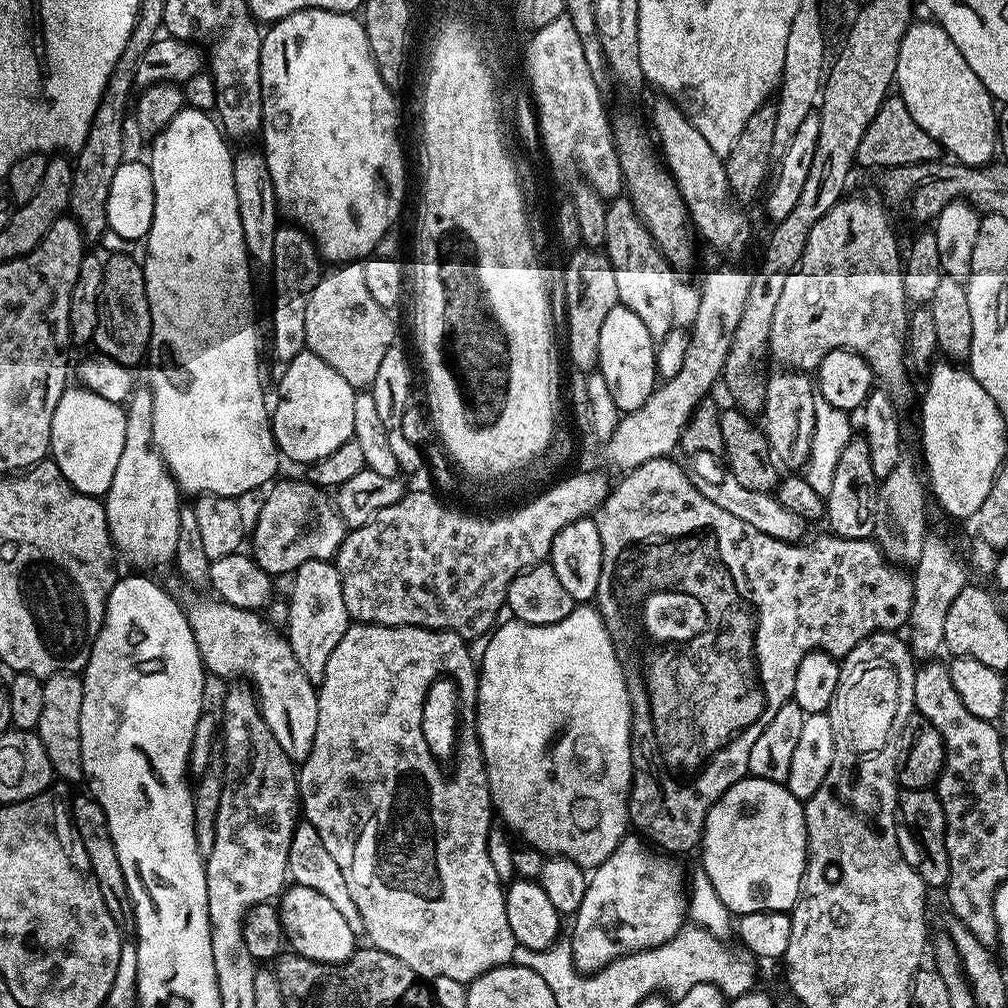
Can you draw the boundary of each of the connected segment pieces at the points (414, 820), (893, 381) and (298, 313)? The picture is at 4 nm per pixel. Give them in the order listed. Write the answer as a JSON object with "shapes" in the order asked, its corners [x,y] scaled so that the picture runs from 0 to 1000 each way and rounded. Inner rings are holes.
{"shapes":[[[[346,618],[343,629],[339,629],[338,635],[335,636],[335,641],[331,641],[331,649],[327,649],[327,657],[323,657],[323,669],[315,676],[315,686],[313,688],[313,691],[315,692],[315,724],[312,724],[312,740],[308,744],[308,748],[296,762],[296,798],[300,803],[301,813],[305,816],[310,817],[312,823],[315,823],[315,831],[319,831],[319,839],[323,839],[323,844],[331,851],[331,855],[335,855],[335,863],[339,863],[339,871],[343,871],[343,875],[347,879],[347,891],[351,891],[351,899],[355,899],[355,905],[361,915],[360,924],[362,926],[365,925],[366,931],[369,932],[366,933],[368,939],[379,942],[383,946],[391,946],[391,950],[403,954],[403,958],[407,958],[407,962],[411,962],[416,968],[424,970],[426,973],[434,972],[436,968],[438,970],[454,970],[454,974],[458,974],[461,978],[467,976],[470,970],[474,970],[478,966],[485,964],[487,960],[497,960],[499,956],[505,955],[510,942],[514,938],[510,927],[506,923],[506,915],[502,911],[502,895],[500,894],[501,878],[494,871],[494,863],[490,863],[490,858],[486,855],[486,843],[482,843],[484,824],[490,816],[490,803],[488,801],[488,789],[484,783],[484,761],[480,758],[478,744],[474,743],[472,746],[466,744],[466,748],[460,748],[462,754],[458,754],[458,758],[456,758],[456,778],[454,776],[442,776],[435,768],[429,752],[425,750],[425,744],[421,740],[421,734],[417,730],[417,698],[419,698],[419,690],[423,687],[425,677],[429,677],[437,667],[448,667],[448,669],[452,669],[452,673],[458,677],[460,702],[464,702],[462,708],[472,708],[472,689],[474,688],[474,677],[476,673],[474,670],[474,660],[467,656],[464,638],[465,636],[461,635],[459,631],[455,631],[449,627],[440,627],[438,623],[412,623],[411,621],[403,621],[402,619],[399,621],[379,621],[378,619]]],[[[838,193],[825,205],[818,214],[808,220],[808,228],[804,228],[804,236],[800,236],[800,248],[796,252],[794,262],[780,276],[780,285],[776,287],[776,293],[772,296],[772,304],[768,304],[768,319],[764,319],[764,333],[762,335],[762,347],[765,356],[770,356],[774,363],[781,363],[786,367],[793,367],[803,371],[809,370],[813,364],[815,355],[819,355],[821,349],[829,345],[837,345],[840,349],[850,349],[865,365],[868,380],[878,385],[885,392],[890,402],[897,400],[905,393],[905,377],[901,374],[903,357],[901,350],[901,314],[903,313],[903,300],[897,291],[897,268],[895,265],[895,246],[889,243],[889,234],[885,231],[885,222],[877,211],[878,203],[874,195],[869,194],[844,194]]],[[[286,220],[279,224],[272,232],[272,256],[268,263],[270,269],[270,282],[274,291],[270,294],[270,349],[278,359],[291,357],[297,349],[304,345],[304,300],[312,284],[317,279],[319,273],[319,255],[313,249],[313,242],[310,235],[301,226],[293,221]]]]}

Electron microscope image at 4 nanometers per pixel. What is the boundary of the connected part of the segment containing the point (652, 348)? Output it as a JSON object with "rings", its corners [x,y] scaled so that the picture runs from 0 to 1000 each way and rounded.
{"rings":[[[617,301],[605,308],[593,338],[593,367],[597,375],[601,375],[601,383],[616,410],[633,407],[653,383],[651,343],[652,338],[647,336],[645,327],[641,327],[637,315],[633,315],[629,308]]]}

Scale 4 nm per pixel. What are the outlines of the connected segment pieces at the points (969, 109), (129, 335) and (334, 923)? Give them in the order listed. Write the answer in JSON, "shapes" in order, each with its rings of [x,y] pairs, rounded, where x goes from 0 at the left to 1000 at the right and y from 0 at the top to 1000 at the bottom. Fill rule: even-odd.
{"shapes":[[[[909,20],[902,25],[894,38],[887,81],[907,121],[941,150],[945,158],[964,167],[975,166],[987,158],[991,142],[987,98],[933,24]]],[[[111,254],[103,258],[103,275],[97,300],[97,323],[93,345],[98,352],[113,355],[113,359],[121,359],[126,365],[134,366],[135,361],[143,361],[147,352],[147,340],[151,334],[151,316],[149,315],[149,300],[145,296],[145,280],[143,264],[138,257],[131,254]]],[[[290,877],[277,890],[276,900],[282,928],[293,947],[303,948],[320,956],[337,956],[347,951],[353,943],[354,926],[347,919],[347,915],[343,915],[343,911],[335,907],[333,900],[321,888],[315,887],[315,883],[308,883],[308,879]]]]}

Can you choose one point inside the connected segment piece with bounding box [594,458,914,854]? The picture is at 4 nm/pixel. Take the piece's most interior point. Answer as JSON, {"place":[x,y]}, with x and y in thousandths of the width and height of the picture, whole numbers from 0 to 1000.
{"place":[705,612]}

